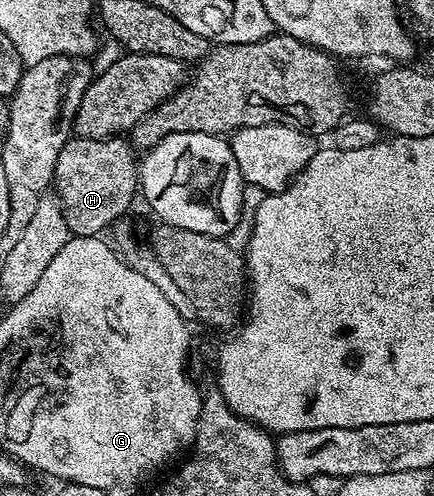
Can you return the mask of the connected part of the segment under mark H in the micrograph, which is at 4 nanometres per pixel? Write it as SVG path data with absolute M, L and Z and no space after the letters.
M79 137L69 138L66 145L62 145L62 153L58 153L58 165L54 169L54 194L60 201L60 208L62 213L66 217L66 225L68 226L69 232L73 236L78 235L95 235L99 236L100 231L107 229L111 223L116 223L128 210L132 207L132 202L138 199L138 155L134 150L131 142L124 137L111 137L108 139L81 139Z

